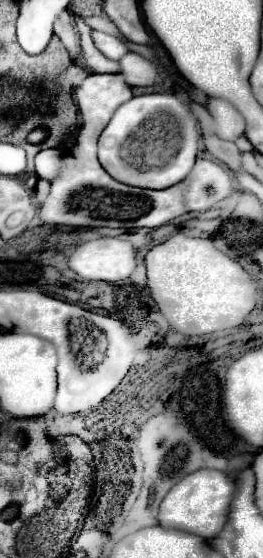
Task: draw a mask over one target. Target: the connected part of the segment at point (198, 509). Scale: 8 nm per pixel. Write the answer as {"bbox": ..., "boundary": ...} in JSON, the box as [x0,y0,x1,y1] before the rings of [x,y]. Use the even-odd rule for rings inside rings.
{"bbox":[157,469,235,539],"boundary":[[[201,469],[201,471],[189,473],[161,501],[159,515],[157,515],[159,525],[169,527],[169,529],[189,531],[193,535],[201,535],[203,539],[213,539],[225,525],[233,493],[235,493],[233,477],[229,477],[221,471]]]}

